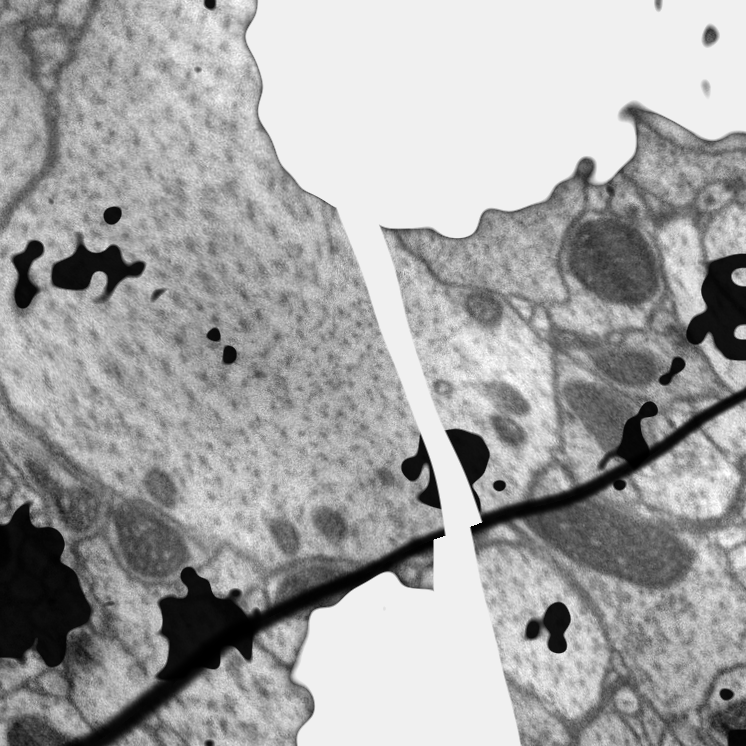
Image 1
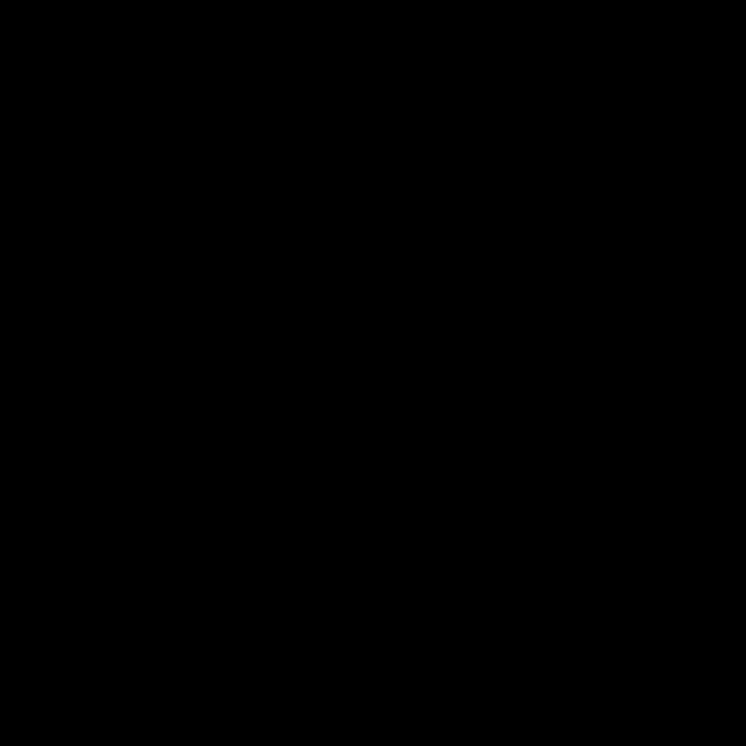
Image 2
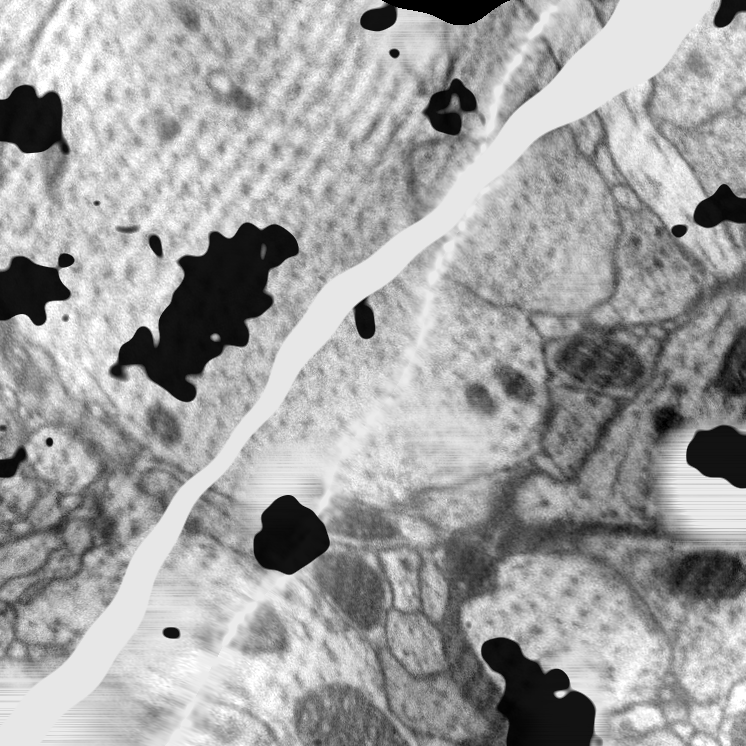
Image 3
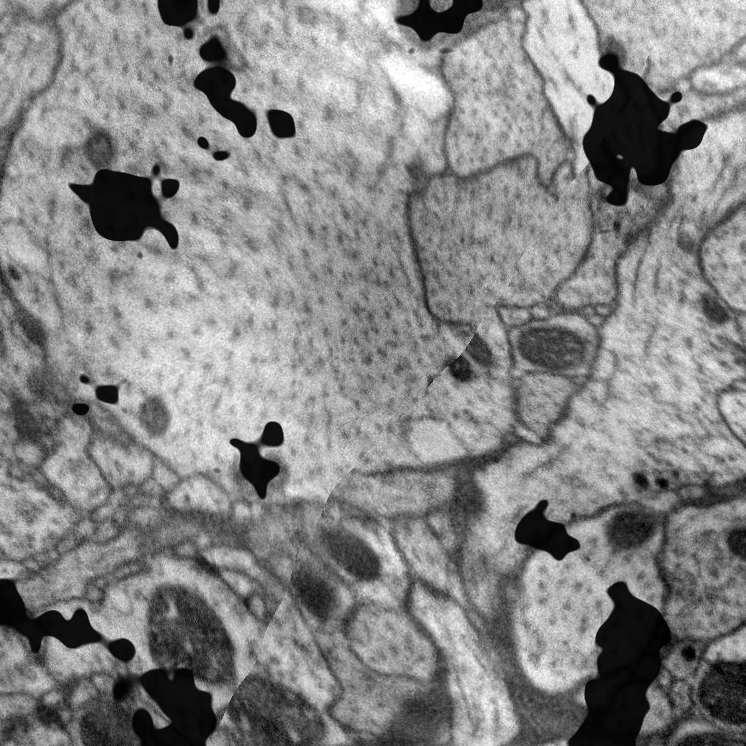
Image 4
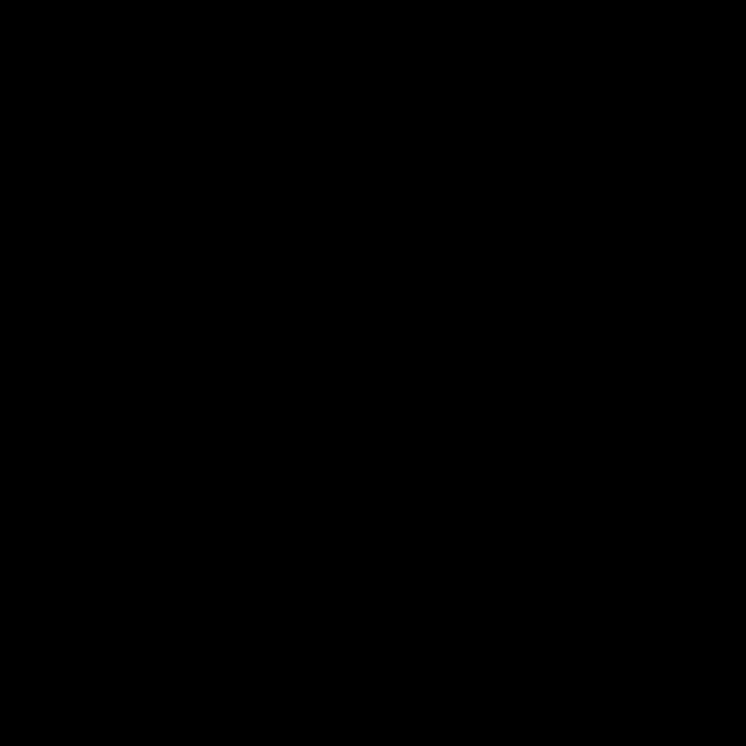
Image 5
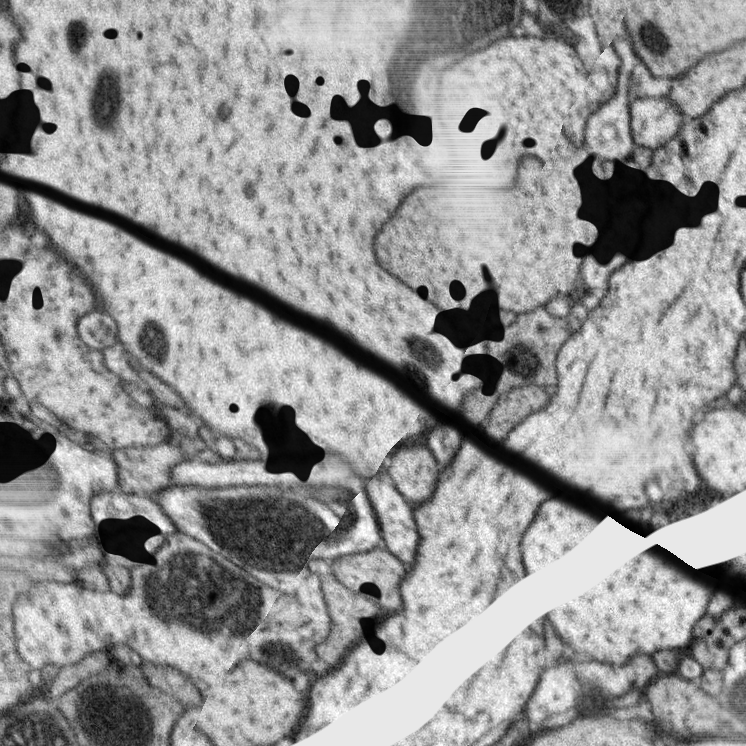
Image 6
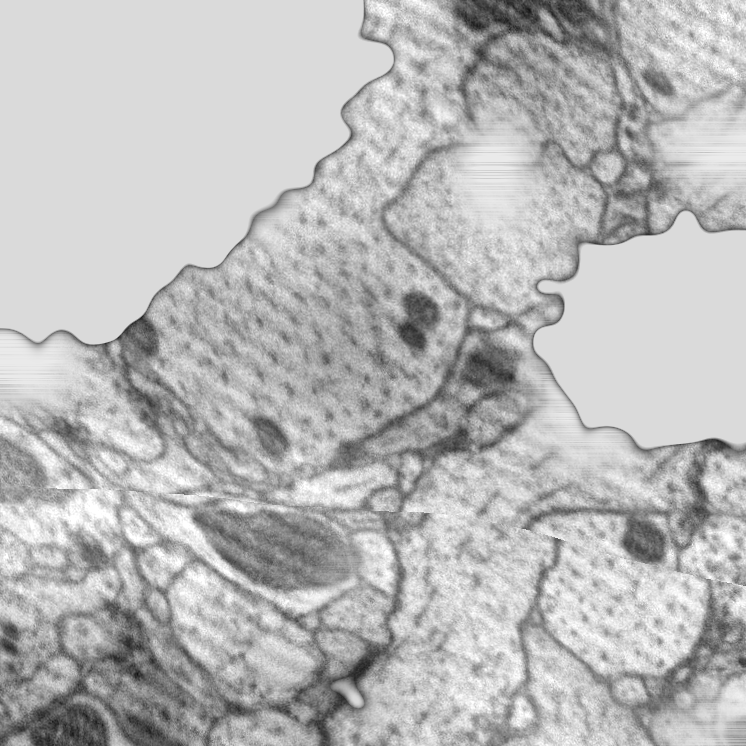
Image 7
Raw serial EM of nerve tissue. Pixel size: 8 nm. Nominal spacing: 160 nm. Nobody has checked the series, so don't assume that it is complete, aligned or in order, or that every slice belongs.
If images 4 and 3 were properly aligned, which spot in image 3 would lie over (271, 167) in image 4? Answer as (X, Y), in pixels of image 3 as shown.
(265, 160)

